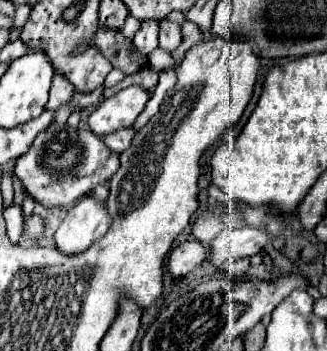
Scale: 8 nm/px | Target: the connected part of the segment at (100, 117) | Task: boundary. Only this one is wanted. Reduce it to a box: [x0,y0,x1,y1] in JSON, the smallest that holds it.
[88,87,150,135]

